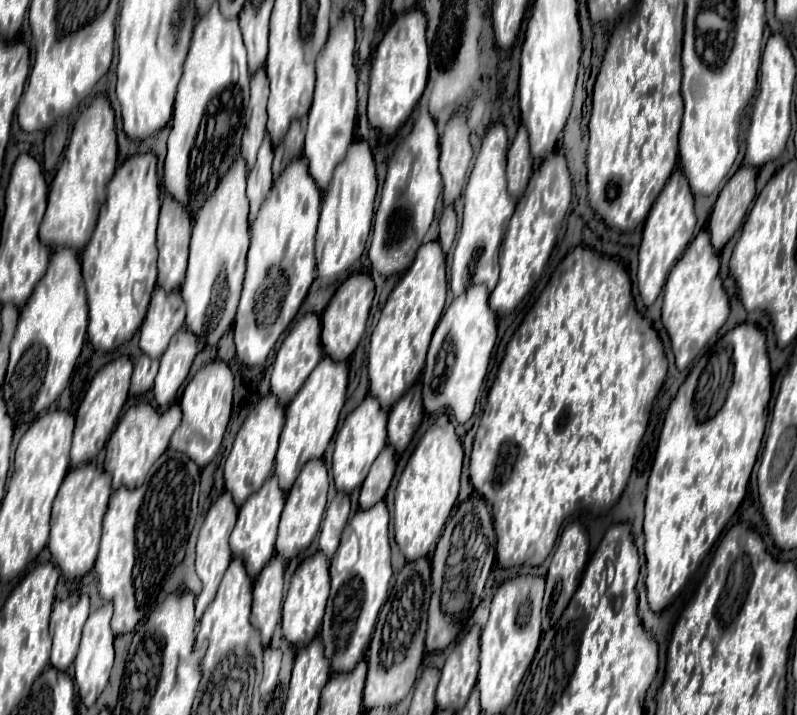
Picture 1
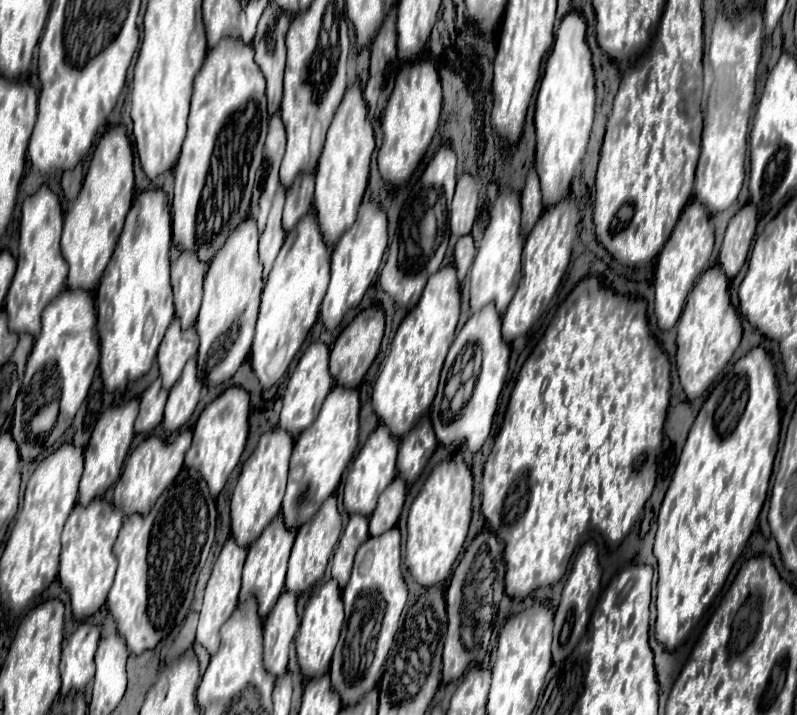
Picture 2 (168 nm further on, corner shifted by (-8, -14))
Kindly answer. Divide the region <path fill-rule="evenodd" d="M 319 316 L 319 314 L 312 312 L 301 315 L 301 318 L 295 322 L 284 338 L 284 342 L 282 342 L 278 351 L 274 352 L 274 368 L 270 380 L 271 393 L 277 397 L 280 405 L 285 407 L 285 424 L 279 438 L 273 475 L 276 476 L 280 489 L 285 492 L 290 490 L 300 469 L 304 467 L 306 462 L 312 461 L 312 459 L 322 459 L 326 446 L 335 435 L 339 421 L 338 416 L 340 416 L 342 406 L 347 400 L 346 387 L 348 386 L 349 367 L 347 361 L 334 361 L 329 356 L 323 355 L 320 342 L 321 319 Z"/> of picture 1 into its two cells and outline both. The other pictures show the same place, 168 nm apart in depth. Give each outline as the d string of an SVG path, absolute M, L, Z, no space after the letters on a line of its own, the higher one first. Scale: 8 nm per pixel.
M307 312L292 326L290 332L284 338L278 351L274 352L274 368L270 380L271 393L277 397L280 405L285 407L299 393L304 382L311 377L312 370L319 365L323 357L322 345L320 342L321 319L319 314Z
M323 355L319 365L311 372L299 393L285 406L285 424L279 438L273 475L282 491L289 491L304 464L312 459L322 459L326 446L335 435L338 416L347 400L349 379L347 361L334 361Z

